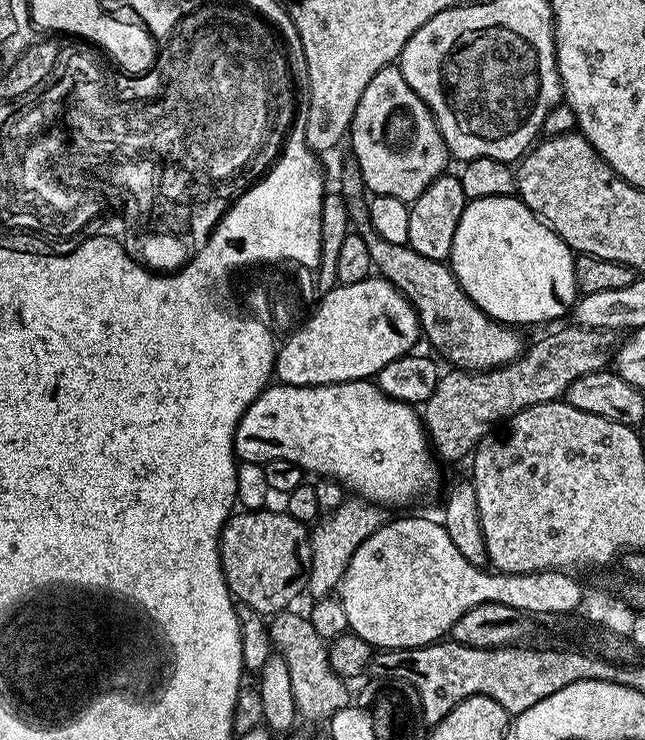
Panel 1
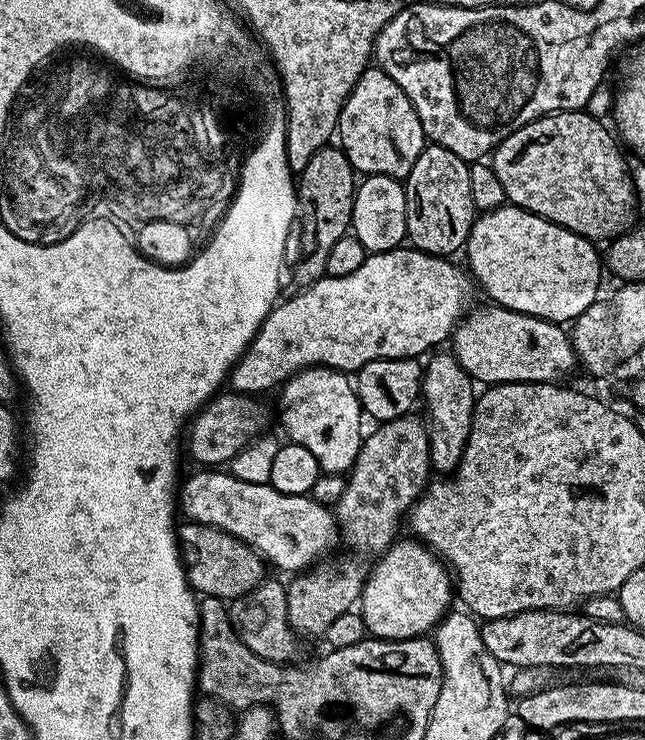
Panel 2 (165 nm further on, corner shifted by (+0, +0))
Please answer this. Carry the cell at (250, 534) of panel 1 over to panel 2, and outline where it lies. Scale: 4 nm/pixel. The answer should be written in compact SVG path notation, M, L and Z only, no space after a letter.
M195 522L181 523L178 528L178 543L188 582L192 585L192 591L201 597L213 596L231 602L254 590L265 579L264 557L246 542L226 534L220 528Z

